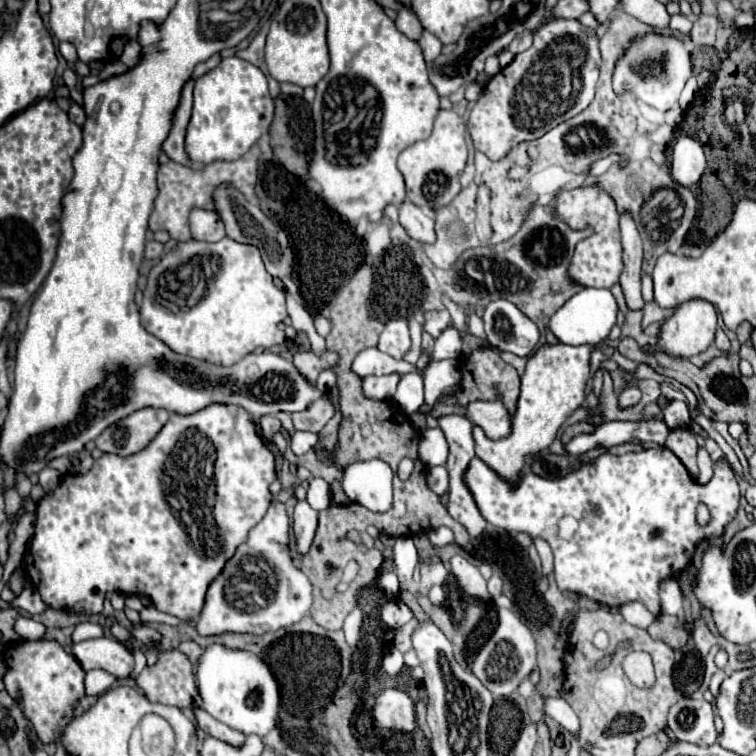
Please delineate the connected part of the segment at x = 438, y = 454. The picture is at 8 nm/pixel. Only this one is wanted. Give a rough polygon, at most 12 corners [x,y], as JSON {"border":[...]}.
{"border":[[427,428],[419,440],[419,458],[431,466],[447,462],[447,440],[439,428]]}

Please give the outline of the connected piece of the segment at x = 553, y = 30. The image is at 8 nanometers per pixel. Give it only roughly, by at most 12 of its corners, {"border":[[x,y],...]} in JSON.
{"border":[[553,20],[487,82],[467,122],[501,160],[583,112],[599,40]]}

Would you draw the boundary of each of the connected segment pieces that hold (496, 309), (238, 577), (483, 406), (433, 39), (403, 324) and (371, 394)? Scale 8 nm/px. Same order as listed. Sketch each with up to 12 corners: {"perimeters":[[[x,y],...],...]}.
{"perimeters":[[[509,300],[483,312],[487,340],[529,358],[541,338]],[[273,504],[205,594],[201,636],[299,622],[311,582]],[[499,400],[471,402],[465,414],[491,440],[511,434]],[[423,32],[417,44],[423,58],[431,64],[441,54],[441,40]],[[389,320],[379,350],[399,360],[410,347],[409,320]],[[399,374],[365,376],[367,398],[391,400]]]}

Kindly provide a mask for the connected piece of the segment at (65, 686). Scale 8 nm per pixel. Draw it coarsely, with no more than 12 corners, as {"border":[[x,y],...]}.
{"border":[[55,640],[5,650],[7,692],[41,742],[85,696],[85,672]]}

